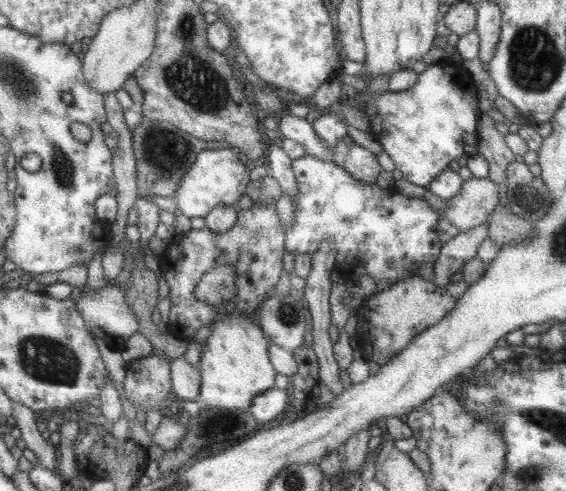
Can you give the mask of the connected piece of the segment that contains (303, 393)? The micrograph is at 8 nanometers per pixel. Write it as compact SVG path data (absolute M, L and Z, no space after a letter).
M300 346L294 351L292 351L293 358L297 363L297 371L294 376L288 377L292 382L292 391L290 391L290 395L292 395L292 411L296 414L295 418L304 417L308 412L323 408L326 404L324 402L320 402L318 400L318 394L320 393L319 384L320 379L318 375L318 365L317 365L317 357L315 353L310 348L304 348L304 346Z

